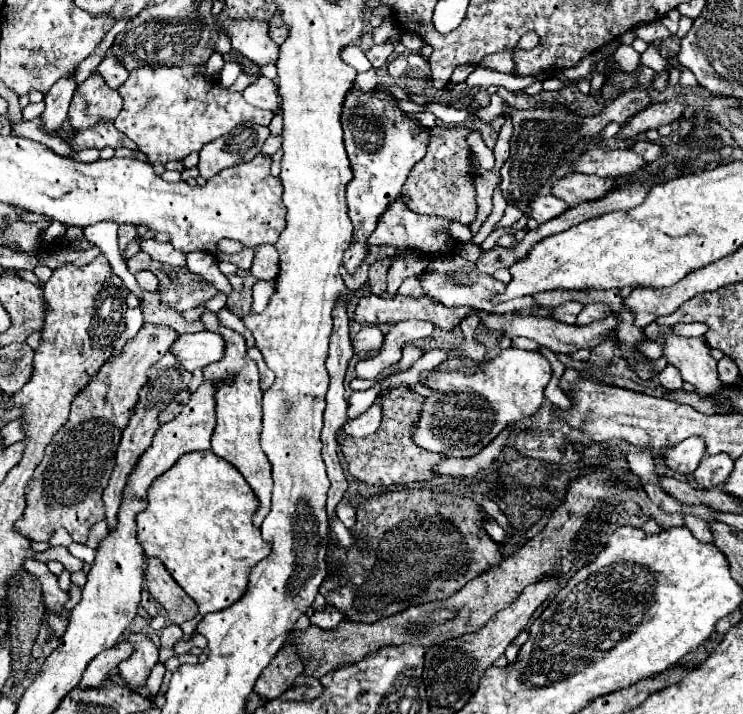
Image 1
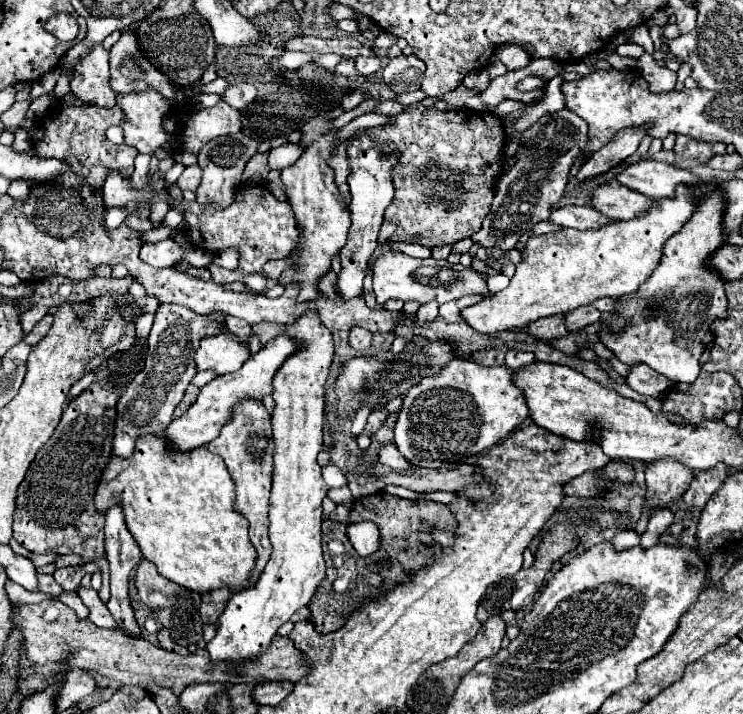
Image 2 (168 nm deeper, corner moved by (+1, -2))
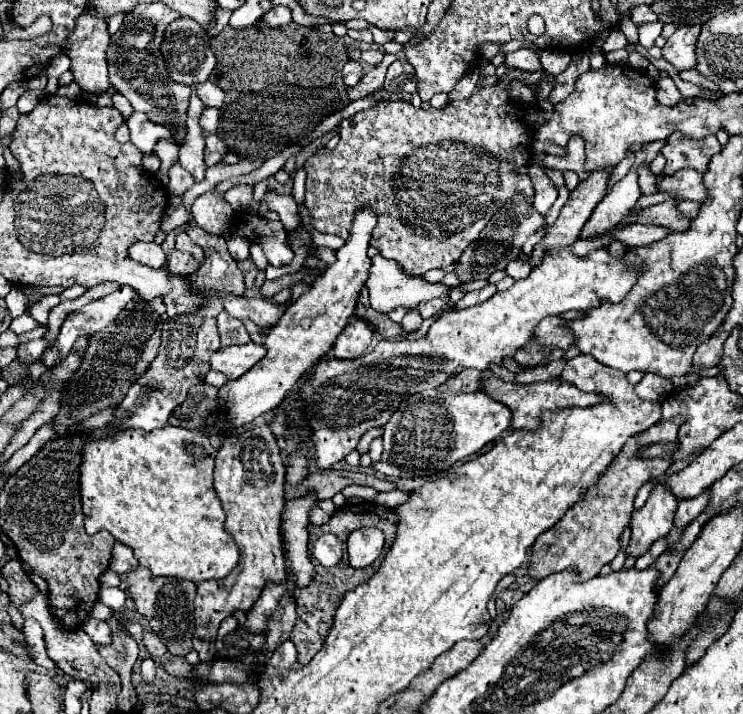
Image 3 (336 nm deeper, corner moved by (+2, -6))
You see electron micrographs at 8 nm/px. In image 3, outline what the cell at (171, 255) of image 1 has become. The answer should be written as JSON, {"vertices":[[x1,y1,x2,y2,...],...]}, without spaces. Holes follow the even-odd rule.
{"vertices":[[135,242,133,246,129,246,129,256,149,268,161,268,167,260,161,246,155,242]]}

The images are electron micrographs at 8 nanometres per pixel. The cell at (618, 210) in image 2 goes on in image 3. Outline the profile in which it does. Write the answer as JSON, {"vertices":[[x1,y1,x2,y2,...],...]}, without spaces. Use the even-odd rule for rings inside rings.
{"vertices":[[663,202,651,208,645,208,639,212,639,222,641,224,655,224,669,228,671,232,683,232,685,228,691,226,691,220,677,214,677,204,675,202]]}

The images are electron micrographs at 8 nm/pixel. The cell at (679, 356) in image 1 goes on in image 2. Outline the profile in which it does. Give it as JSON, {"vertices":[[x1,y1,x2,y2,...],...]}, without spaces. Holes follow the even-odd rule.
{"vertices":[[714,192,708,198,702,198,702,206,698,206,690,222,686,222,686,226,682,226,682,230,666,242,662,262,650,280,646,280,636,294,620,298,614,312,604,314,602,322,616,318,616,314,630,320,630,326,624,330,624,334,600,332,602,344,610,348,620,362,644,362,672,382,694,382,698,378,702,370,698,360,704,352,702,336,708,332,708,326,714,322,714,318,726,316,724,282,706,270,706,258,710,252,724,244,722,210,722,194],[648,306,654,306,652,318,646,316]]}

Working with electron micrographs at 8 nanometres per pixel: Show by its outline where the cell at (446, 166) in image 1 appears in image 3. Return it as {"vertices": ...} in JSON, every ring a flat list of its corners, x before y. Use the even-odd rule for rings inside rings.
{"vertices":[[509,68,497,84,475,88,471,98,459,102,451,100,443,108,423,110,407,100,381,100,379,104,345,118,341,122,339,144,333,150,313,154,305,162,305,206,311,214,313,228,345,240,353,224,353,214,361,206,371,206,377,210,371,246,377,248,383,258,395,260,405,274,421,276,431,268,453,264,469,242,477,240,481,230,491,222,497,204,505,204,515,194,521,194,527,202,535,196,529,178,531,124,527,122,527,110,515,108,515,102,509,102,509,86,513,80,519,80,537,96,543,78,545,70,525,74,523,70]]}

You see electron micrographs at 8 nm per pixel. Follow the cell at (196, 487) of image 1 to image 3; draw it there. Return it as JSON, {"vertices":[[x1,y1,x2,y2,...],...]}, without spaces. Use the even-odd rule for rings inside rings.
{"vertices":[[165,426,159,430,151,430,151,432,129,428,129,430,119,430,117,434,113,434,113,438,105,436,99,440,89,440,81,454,81,504,83,504,83,514,85,514,85,520,83,520,85,532,97,534,101,528,109,530,115,540,119,540,121,544,125,544,133,550,137,562,141,566,149,568,153,572,153,576,171,576,171,578,181,578,181,580,191,580,191,582,225,578,237,566,239,552,237,552,237,546,233,544,233,538,223,530,225,514,223,514,221,502,213,490,213,458,215,458,215,454,217,454,217,450,211,446,207,434,203,434,199,430,187,430,187,428,175,428,175,426]]}

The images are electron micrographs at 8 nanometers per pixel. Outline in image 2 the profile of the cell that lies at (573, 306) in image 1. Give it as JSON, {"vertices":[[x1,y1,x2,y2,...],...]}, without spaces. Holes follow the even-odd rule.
{"vertices":[[556,314,554,318,540,318,538,322,532,322,528,326,528,332,544,342,550,342,554,338,562,338,566,336,566,322,564,322,564,314]]}

